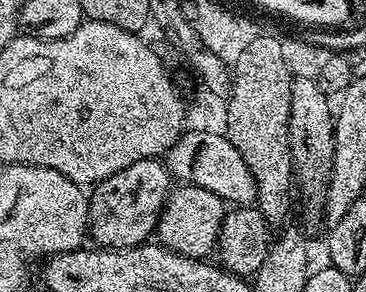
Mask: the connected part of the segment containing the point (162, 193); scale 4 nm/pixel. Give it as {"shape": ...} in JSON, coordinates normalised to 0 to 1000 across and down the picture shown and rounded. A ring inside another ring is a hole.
{"shape":[[[434,541],[366,551],[366,565],[344,565],[344,579],[260,630],[240,699],[246,818],[262,829],[254,836],[273,853],[380,846],[423,795],[473,640],[475,616]]]}

